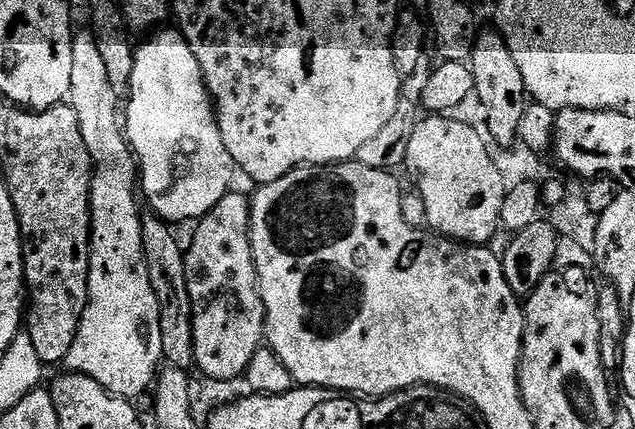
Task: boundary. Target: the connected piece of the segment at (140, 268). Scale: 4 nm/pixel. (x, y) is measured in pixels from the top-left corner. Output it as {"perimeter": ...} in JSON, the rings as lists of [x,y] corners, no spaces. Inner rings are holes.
{"perimeter":[[[76,32],[73,104],[95,160],[91,212],[98,232],[101,231],[104,253],[101,285],[92,290],[82,327],[63,363],[70,372],[97,378],[111,392],[133,401],[154,386],[167,348],[163,305],[145,264],[143,213],[137,201],[138,160],[128,143],[127,107],[121,97],[122,90],[116,89],[110,79],[109,67],[94,32]]]}

